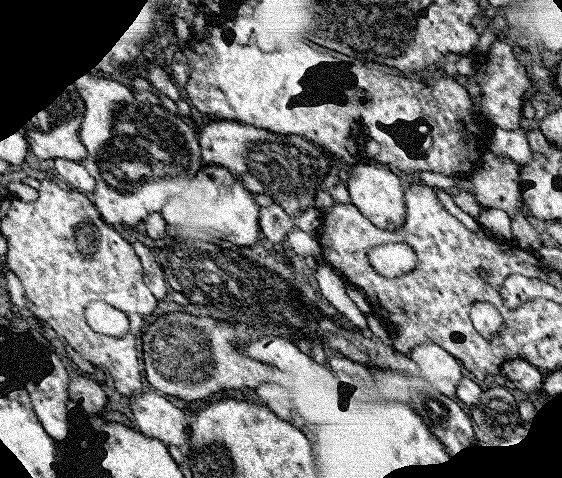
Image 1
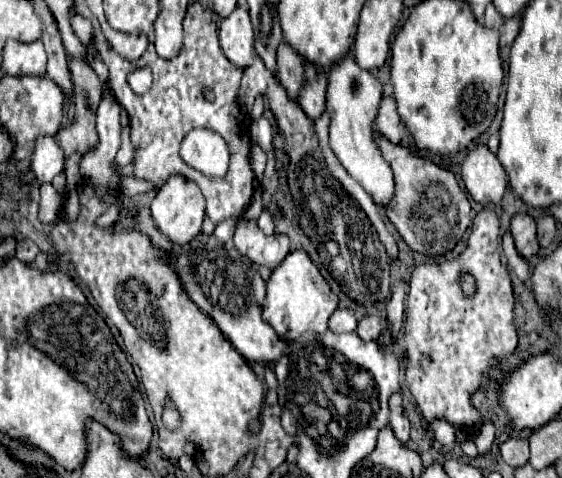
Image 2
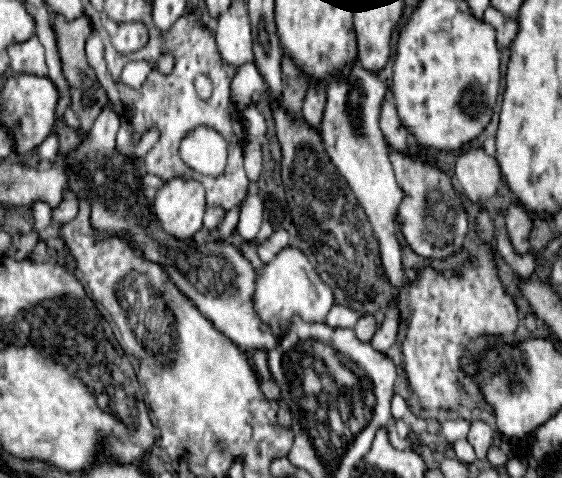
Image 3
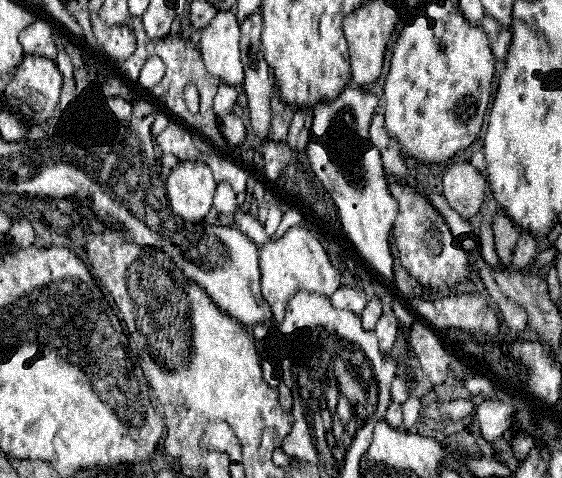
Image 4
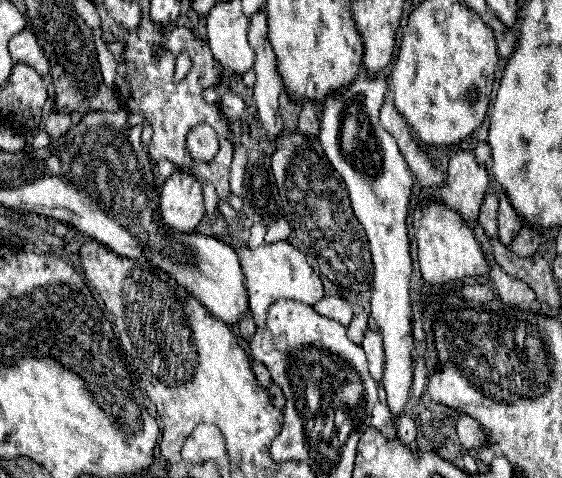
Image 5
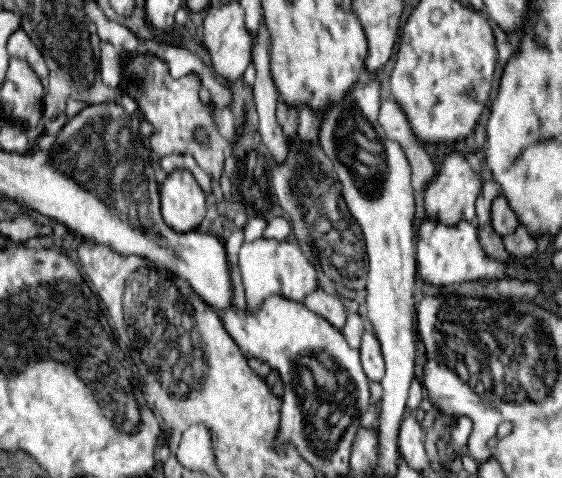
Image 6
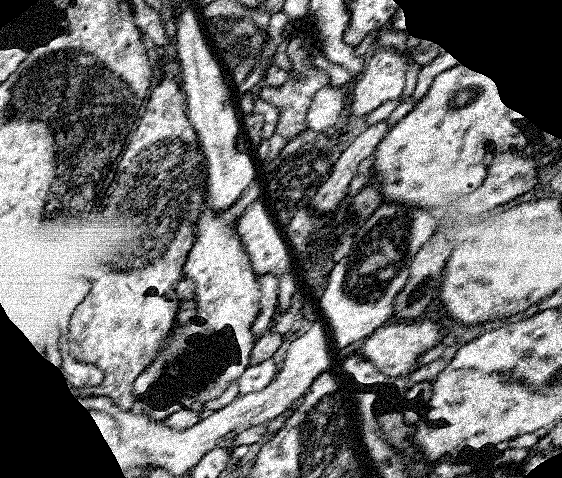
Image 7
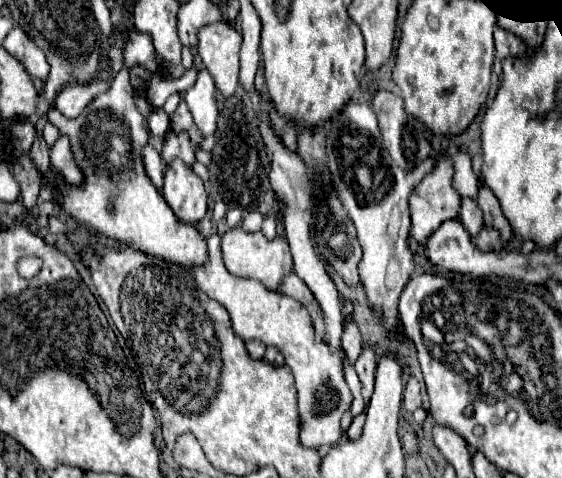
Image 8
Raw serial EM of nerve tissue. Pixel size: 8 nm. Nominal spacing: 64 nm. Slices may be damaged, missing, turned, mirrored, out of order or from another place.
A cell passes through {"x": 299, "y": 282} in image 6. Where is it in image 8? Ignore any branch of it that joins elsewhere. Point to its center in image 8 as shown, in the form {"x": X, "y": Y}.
{"x": 247, "y": 255}

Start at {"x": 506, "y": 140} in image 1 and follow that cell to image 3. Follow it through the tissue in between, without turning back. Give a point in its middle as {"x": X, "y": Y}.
{"x": 47, "y": 151}

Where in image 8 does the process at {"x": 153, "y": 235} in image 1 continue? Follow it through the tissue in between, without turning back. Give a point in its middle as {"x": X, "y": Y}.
{"x": 352, "y": 343}

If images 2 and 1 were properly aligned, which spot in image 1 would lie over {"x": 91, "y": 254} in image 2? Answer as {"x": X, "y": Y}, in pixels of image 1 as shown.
{"x": 419, "y": 108}

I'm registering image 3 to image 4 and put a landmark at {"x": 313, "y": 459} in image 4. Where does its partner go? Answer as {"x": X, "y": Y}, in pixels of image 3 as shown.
{"x": 309, "y": 465}

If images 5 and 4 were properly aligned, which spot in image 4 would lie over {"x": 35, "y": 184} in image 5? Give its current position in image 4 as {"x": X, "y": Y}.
{"x": 45, "y": 170}

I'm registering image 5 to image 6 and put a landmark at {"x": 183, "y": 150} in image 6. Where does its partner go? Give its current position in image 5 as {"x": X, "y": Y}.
{"x": 183, "y": 150}

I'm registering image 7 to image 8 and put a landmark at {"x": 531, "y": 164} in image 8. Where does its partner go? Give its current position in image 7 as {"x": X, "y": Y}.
{"x": 479, "y": 394}

